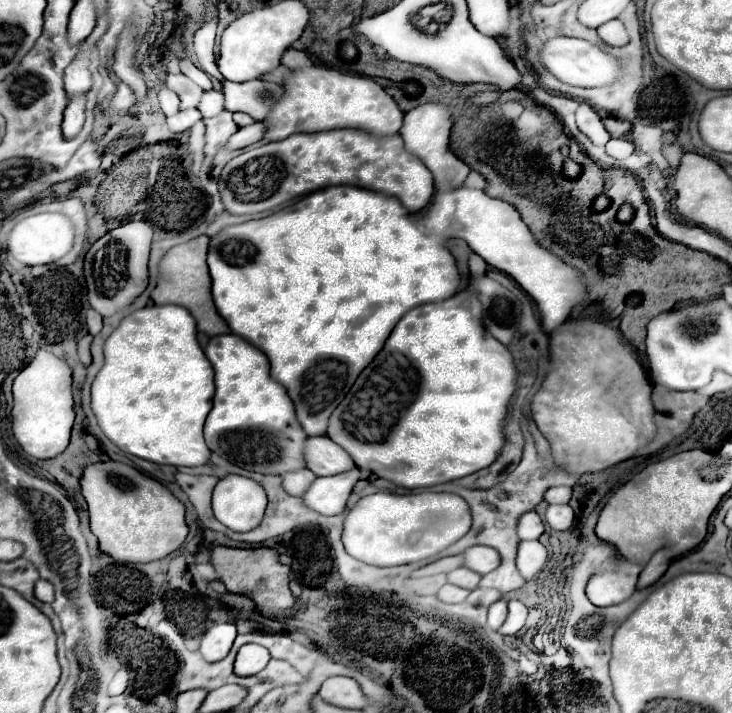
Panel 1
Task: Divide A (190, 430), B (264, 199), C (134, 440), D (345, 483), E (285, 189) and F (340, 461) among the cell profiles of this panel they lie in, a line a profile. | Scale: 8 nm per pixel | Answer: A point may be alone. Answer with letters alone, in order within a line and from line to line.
A C
B E
D
F

